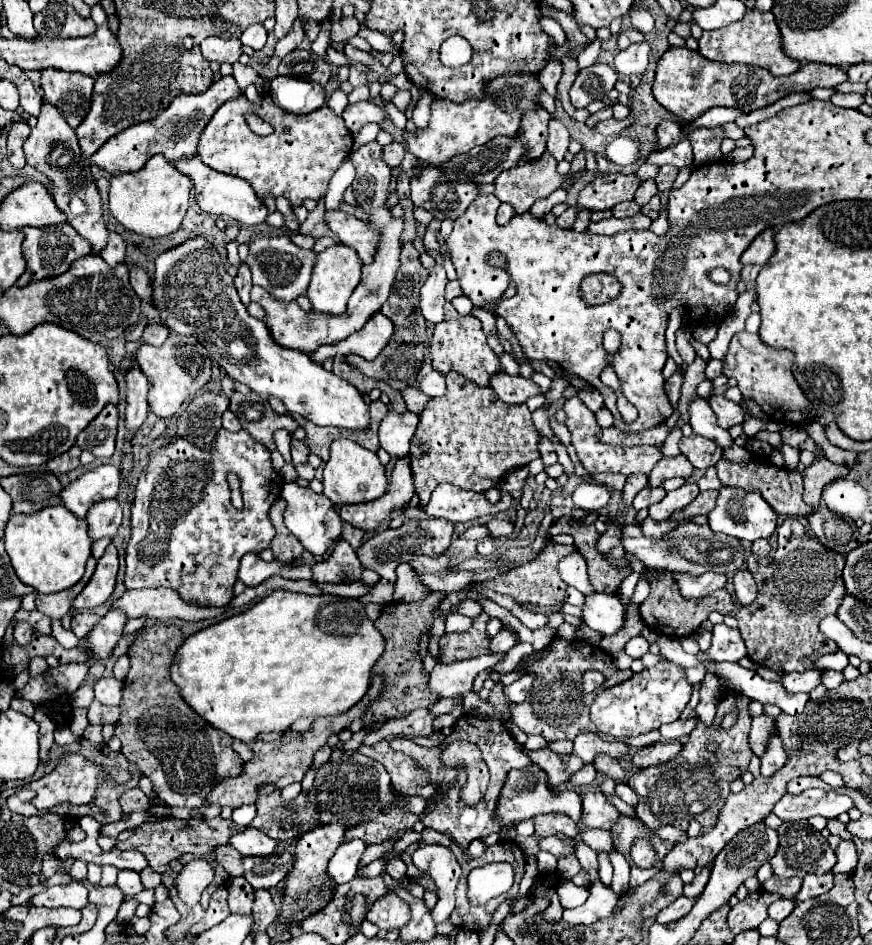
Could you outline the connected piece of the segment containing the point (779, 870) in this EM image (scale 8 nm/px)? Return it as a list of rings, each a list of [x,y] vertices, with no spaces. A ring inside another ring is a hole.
[[[783,822],[777,832],[779,832],[779,850],[769,860],[775,876],[779,876],[779,878],[799,876],[799,878],[803,878],[809,872],[815,872],[815,874],[831,872],[833,864],[837,862],[835,852],[831,850],[827,838],[823,838],[821,832],[813,830],[809,826],[809,822]]]

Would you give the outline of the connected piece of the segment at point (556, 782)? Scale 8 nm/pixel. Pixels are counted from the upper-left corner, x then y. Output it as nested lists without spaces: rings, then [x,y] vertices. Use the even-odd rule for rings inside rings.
[[[549,748],[543,750],[529,751],[529,758],[533,758],[547,774],[551,780],[551,788],[561,786],[563,782],[567,782],[567,778],[577,772],[579,768],[583,768],[583,762],[577,760],[577,756],[567,756],[567,758],[559,758],[555,752],[551,752]]]

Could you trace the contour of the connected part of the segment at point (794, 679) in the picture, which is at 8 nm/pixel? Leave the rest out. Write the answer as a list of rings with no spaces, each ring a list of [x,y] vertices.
[[[813,668],[803,674],[783,674],[783,686],[789,692],[811,692],[821,684],[823,668]]]

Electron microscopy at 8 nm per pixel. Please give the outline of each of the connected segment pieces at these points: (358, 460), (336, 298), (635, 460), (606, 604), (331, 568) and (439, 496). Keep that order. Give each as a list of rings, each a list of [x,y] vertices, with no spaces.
[[[335,440],[331,444],[331,458],[323,468],[323,494],[337,506],[343,504],[359,504],[359,502],[371,502],[385,494],[387,490],[387,478],[385,468],[379,462],[377,454],[355,444],[353,440]]]
[[[343,244],[331,246],[331,248],[323,250],[321,254],[317,254],[311,284],[307,290],[307,298],[311,300],[313,310],[325,312],[325,314],[335,314],[335,316],[343,314],[347,310],[349,296],[353,294],[353,290],[361,282],[361,266],[363,266],[363,262],[359,260],[357,252],[353,248],[343,246]]]
[[[571,398],[565,402],[563,410],[567,412],[567,428],[573,436],[573,448],[581,460],[581,464],[585,466],[585,470],[589,472],[621,472],[625,476],[631,474],[645,474],[649,476],[653,466],[663,458],[663,452],[657,446],[611,446],[611,444],[603,444],[599,440],[599,432],[601,426],[595,418],[595,412],[591,412],[579,398]]]
[[[597,592],[595,596],[585,596],[583,620],[591,630],[599,632],[601,636],[611,636],[623,628],[625,608],[617,594]]]
[[[339,540],[329,556],[323,556],[321,562],[311,564],[311,572],[315,584],[343,584],[359,580],[363,568],[349,542]]]
[[[439,484],[423,510],[433,518],[467,522],[485,514],[497,514],[503,508],[499,504],[489,504],[479,492],[459,490],[453,484]]]

